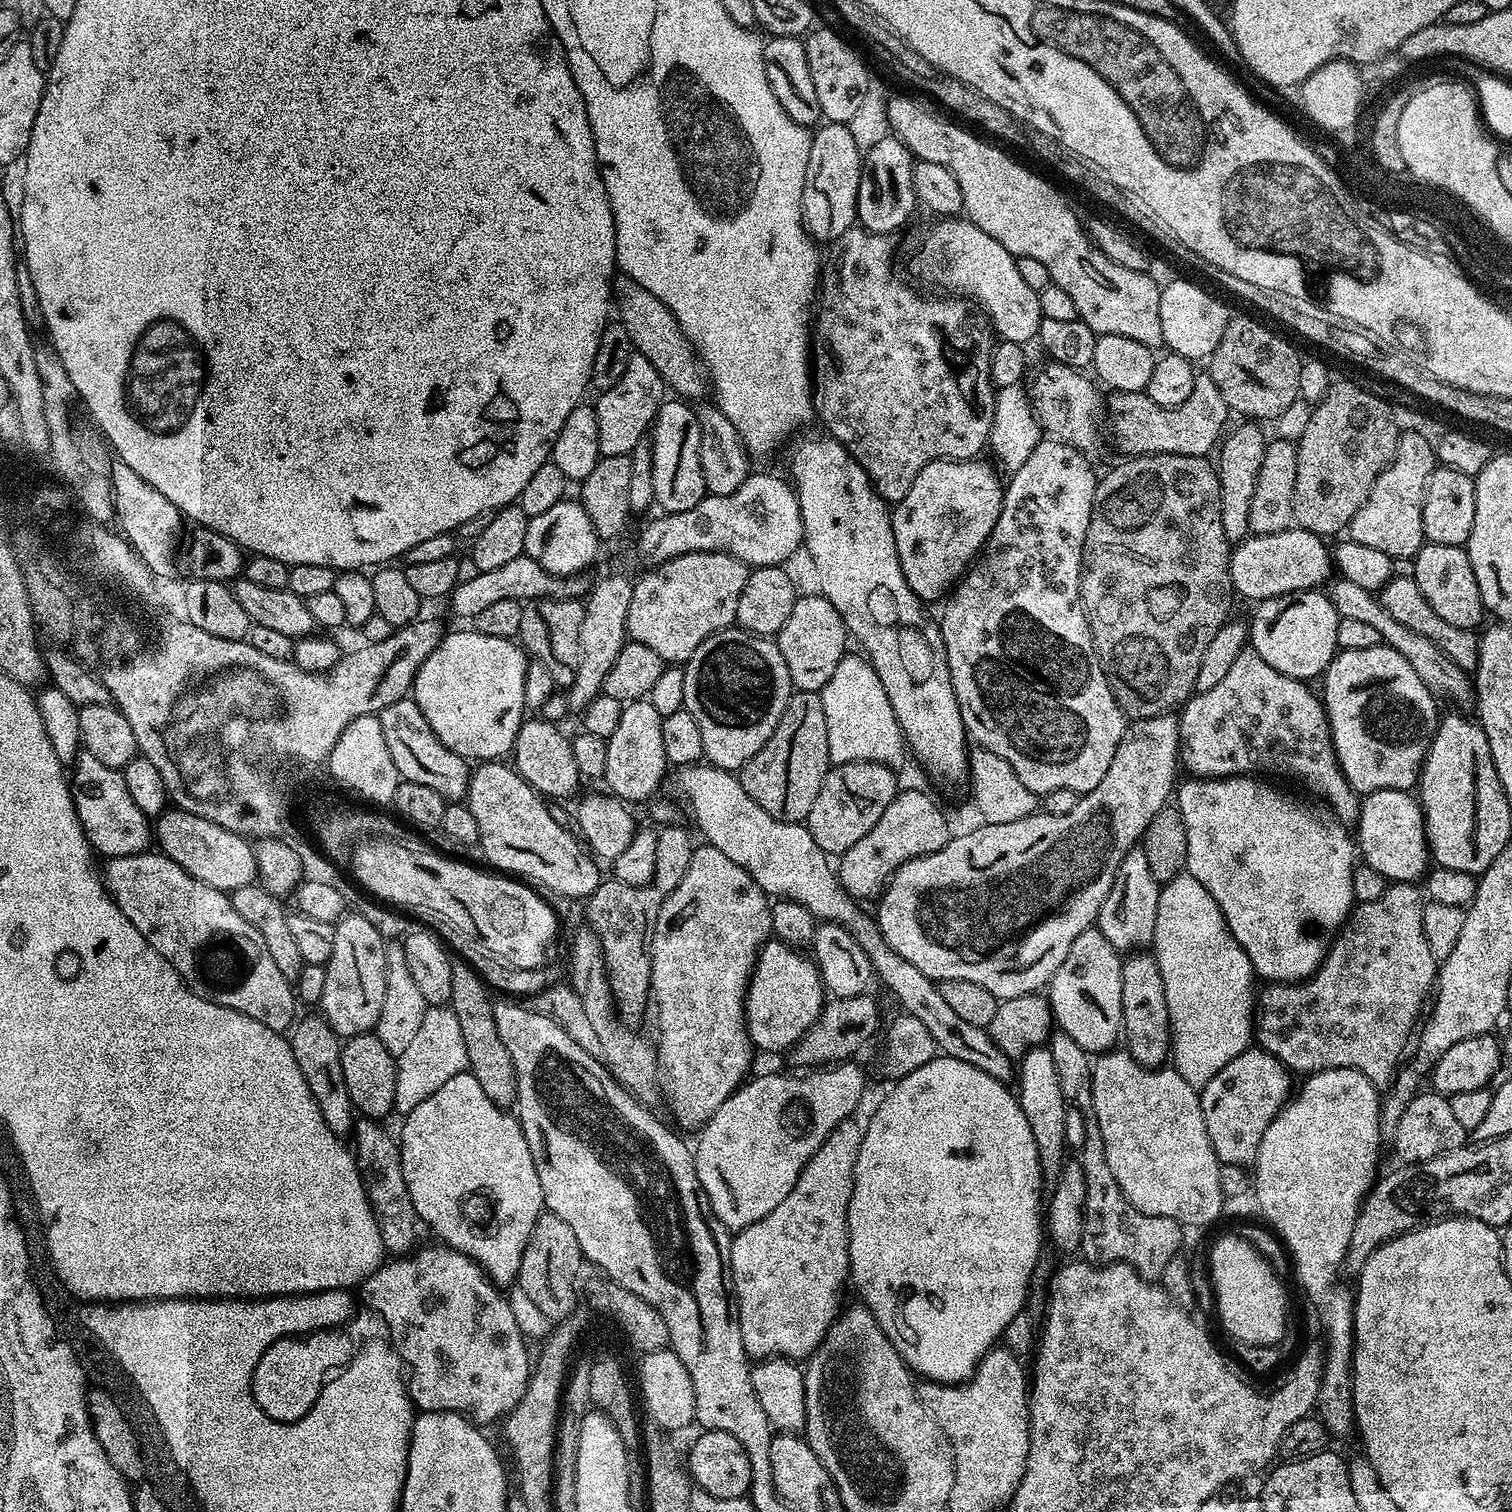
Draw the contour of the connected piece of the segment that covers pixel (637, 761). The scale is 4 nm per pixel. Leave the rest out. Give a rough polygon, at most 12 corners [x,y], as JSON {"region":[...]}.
{"region":[[624,704],[608,736],[603,783],[617,800],[651,801],[670,772],[664,717]]}

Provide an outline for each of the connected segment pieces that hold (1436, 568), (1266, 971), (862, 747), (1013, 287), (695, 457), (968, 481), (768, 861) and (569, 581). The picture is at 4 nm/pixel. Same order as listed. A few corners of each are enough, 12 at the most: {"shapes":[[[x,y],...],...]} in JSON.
{"shapes":[[[1426,542],[1414,559],[1422,598],[1473,630],[1486,609],[1467,547]],[[1188,778],[1187,875],[1257,977],[1295,984],[1353,907],[1327,804]],[[845,654],[820,693],[832,762],[893,770],[906,745],[863,655]],[[940,218],[912,264],[981,304],[1000,340],[1027,345],[1040,294],[1016,257],[967,218]],[[665,399],[650,429],[655,503],[690,510],[706,494],[698,418]],[[985,460],[922,466],[891,509],[902,574],[939,601],[1005,485]],[[671,773],[705,841],[765,895],[840,924],[943,1055],[995,1080],[1013,1057],[889,949],[807,825],[767,814],[739,777]],[[523,555],[460,582],[456,616],[482,614],[505,598],[580,598],[579,575],[555,576]]]}

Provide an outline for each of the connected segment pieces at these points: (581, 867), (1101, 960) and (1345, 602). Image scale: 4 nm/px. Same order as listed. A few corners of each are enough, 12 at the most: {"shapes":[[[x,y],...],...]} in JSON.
{"shapes":[[[480,762],[466,803],[493,869],[592,896],[597,857],[504,762]],[[1099,928],[1074,938],[1046,999],[1082,1050],[1117,1047],[1122,956]],[[1336,578],[1340,618],[1374,626],[1437,697],[1473,703],[1474,684],[1430,638],[1390,618],[1373,593]]]}

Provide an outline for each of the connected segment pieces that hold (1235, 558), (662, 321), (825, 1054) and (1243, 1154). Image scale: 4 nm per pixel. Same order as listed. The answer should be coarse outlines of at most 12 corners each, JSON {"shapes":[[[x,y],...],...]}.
{"shapes":[[[1299,526],[1249,535],[1228,557],[1251,602],[1329,583],[1329,545]],[[614,280],[632,347],[677,397],[710,388],[678,318],[646,286]],[[870,994],[825,1003],[791,1049],[801,1069],[848,1062],[880,1018]],[[1259,1046],[1200,1092],[1214,1154],[1248,1166],[1294,1092]]]}

